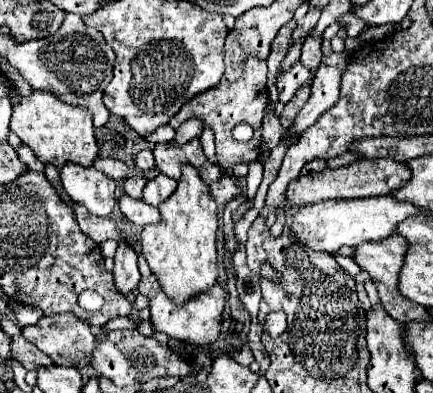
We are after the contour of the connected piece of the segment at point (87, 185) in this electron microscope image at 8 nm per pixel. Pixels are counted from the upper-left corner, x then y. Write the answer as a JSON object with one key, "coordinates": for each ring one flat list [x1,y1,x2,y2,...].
{"coordinates":[[66,163,60,171,60,179,62,179,62,187,70,195,70,199,80,205,86,205,92,215,108,217,114,211,114,207,116,207,116,181,110,179,108,175,104,175,102,171,98,171,96,167,86,169,76,163]]}

